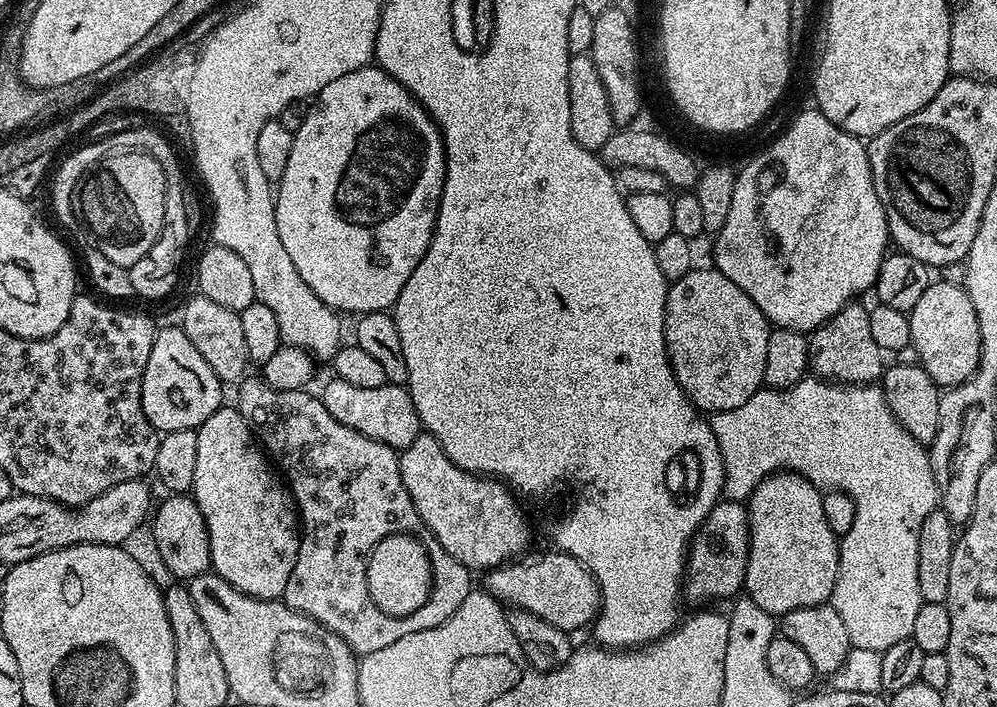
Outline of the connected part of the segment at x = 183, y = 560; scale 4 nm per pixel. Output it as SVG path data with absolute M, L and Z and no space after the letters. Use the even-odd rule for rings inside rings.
M168 494L165 495L165 500L155 505L154 508L154 515L151 517L150 520L150 528L152 524L152 540L156 543L156 552L160 555L160 560L164 563L164 568L166 571L172 575L172 578L175 578L177 581L180 582L187 582L193 580L195 576L200 576L204 572L209 571L212 566L212 559L210 558L210 534L208 533L208 527L206 526L206 518L202 518L202 510L198 510L198 506L196 505L196 501L192 499L191 495L188 494Z

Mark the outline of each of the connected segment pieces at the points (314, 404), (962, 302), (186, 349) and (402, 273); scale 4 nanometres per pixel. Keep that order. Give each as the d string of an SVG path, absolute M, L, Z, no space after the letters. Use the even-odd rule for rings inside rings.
M262 378L248 379L241 379L238 384L240 413L252 425L252 431L263 451L282 473L300 517L300 549L290 582L286 582L282 597L284 603L338 634L338 638L345 640L360 658L374 654L374 650L383 650L393 642L406 638L406 634L418 634L418 630L434 630L434 626L442 626L442 622L446 622L446 618L450 618L450 614L454 614L454 610L466 602L466 594L474 591L473 573L465 564L458 562L458 558L440 547L438 538L430 534L418 510L414 510L414 502L402 482L397 449L374 438L366 438L366 434L350 430L350 426L342 426L342 422L338 422L338 418L326 410L323 399L319 395L311 396L311 391L274 390ZM396 533L411 533L419 537L432 563L432 591L418 610L405 617L392 617L383 613L367 590L368 556L378 546L378 542Z
M929 284L926 294L918 298L917 304L908 313L908 321L911 344L920 355L919 365L941 389L955 388L957 384L976 375L976 367L980 364L978 314L974 314L974 302L970 302L968 293L960 284Z
M161 327L154 338L154 347L150 349L150 358L146 361L146 370L142 374L142 410L156 431L163 434L174 430L197 429L225 403L222 382L214 370L206 363L206 358L198 354L194 342L186 338L183 327Z
M369 66L359 68L350 74L342 74L342 78L334 78L334 82L330 82L330 86L326 86L315 97L316 109L305 118L300 124L300 129L295 129L292 138L292 149L290 150L290 162L286 162L286 174L282 174L282 178L278 181L278 195L276 201L276 225L278 226L278 238L282 238L282 246L286 250L286 254L290 254L290 259L294 261L294 267L298 270L298 274L302 274L302 282L306 282L306 286L310 286L310 290L314 290L314 294L318 294L318 298L322 298L322 302L326 306L336 309L337 313L356 312L355 314L363 314L365 312L383 312L391 309L396 303L398 294L402 294L402 286L406 286L406 278L410 278L410 274L414 274L414 266L418 266L418 262L422 262L422 258L426 254L426 250L432 241L434 234L434 226L438 218L438 206L442 198L442 186L444 185L444 171L446 170L446 162L444 161L444 138L440 134L436 121L428 115L428 111L422 107L419 102L410 94L410 90L406 90L406 86L399 84L396 79L388 72L382 71L378 66Z

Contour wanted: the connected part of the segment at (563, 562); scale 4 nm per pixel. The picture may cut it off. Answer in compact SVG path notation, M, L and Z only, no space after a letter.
M551 551L536 560L526 562L522 562L523 560L509 561L507 564L489 569L485 573L486 584L484 584L484 588L501 603L538 615L554 627L572 634L575 633L574 630L584 626L585 628L589 627L595 621L600 610L600 587L597 586L596 579L580 560L574 559L565 552Z

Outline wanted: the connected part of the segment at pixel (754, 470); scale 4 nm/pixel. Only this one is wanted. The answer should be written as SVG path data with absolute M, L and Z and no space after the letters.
M806 374L789 388L761 387L759 392L746 398L746 402L742 402L742 406L738 406L734 410L711 413L710 423L716 435L718 450L722 450L722 462L724 463L722 492L727 499L747 501L754 489L773 472L808 470L804 468L820 468L818 484L821 489L839 490L852 497L856 507L854 520L849 532L844 534L840 540L840 565L838 566L838 578L834 582L832 591L831 606L834 610L838 610L838 618L842 618L842 622L846 626L846 634L850 634L853 648L874 650L882 654L890 646L894 646L894 642L909 639L914 630L914 618L918 615L922 603L918 590L918 534L922 530L922 522L926 522L926 514L937 511L940 491L936 488L935 475L932 473L930 456L925 445L918 443L894 418L890 406L886 406L883 387L876 384L837 384L822 380L815 374Z

